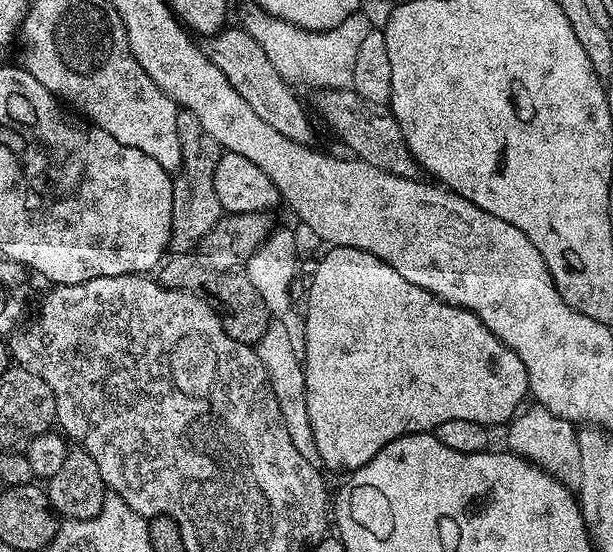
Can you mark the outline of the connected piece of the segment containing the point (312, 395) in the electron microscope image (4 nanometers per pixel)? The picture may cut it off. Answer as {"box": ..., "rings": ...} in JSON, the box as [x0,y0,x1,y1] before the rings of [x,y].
{"box":[301,248,528,474],"rings":[[[356,248],[326,249],[327,253],[319,260],[315,268],[315,277],[311,280],[311,293],[307,296],[307,312],[305,311],[305,354],[301,357],[305,374],[305,406],[309,406],[309,426],[313,426],[313,442],[317,444],[319,464],[328,473],[343,472],[350,474],[357,471],[365,462],[369,462],[389,442],[402,436],[418,432],[434,433],[441,422],[477,422],[484,426],[491,424],[506,425],[520,411],[523,399],[528,399],[527,371],[513,350],[509,350],[499,339],[484,326],[476,315],[463,308],[457,308],[438,300],[421,286],[413,286],[413,282],[405,282],[393,266],[385,266],[381,258],[373,258],[365,250]]]}

